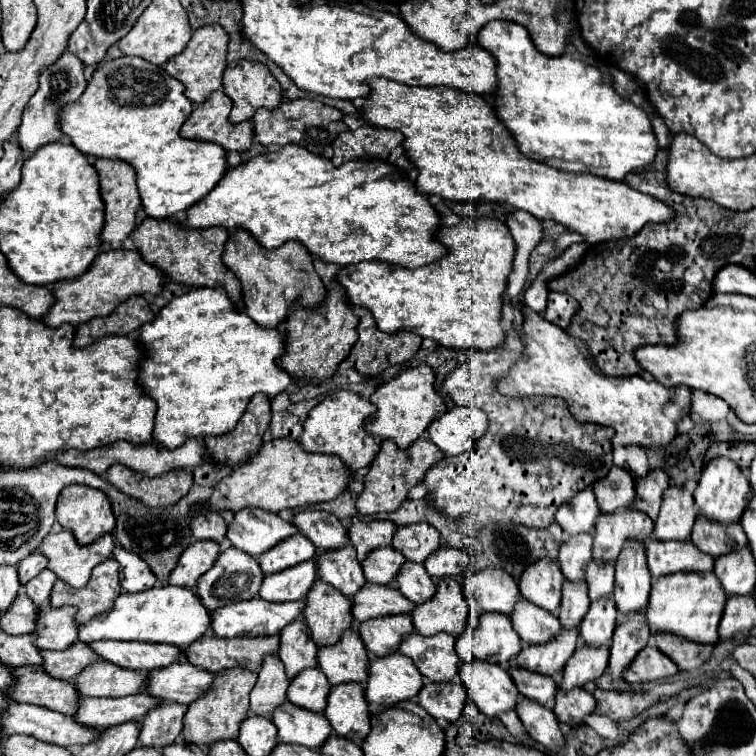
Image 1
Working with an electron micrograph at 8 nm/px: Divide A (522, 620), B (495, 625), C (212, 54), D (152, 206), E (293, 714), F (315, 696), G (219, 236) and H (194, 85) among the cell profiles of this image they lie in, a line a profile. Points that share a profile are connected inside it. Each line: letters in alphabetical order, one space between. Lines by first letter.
A
B
C H
D
E
F
G

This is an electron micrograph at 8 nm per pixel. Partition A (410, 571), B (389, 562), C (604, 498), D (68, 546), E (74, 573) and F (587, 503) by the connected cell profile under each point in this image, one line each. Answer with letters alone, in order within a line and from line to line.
A
B
C
D E
F

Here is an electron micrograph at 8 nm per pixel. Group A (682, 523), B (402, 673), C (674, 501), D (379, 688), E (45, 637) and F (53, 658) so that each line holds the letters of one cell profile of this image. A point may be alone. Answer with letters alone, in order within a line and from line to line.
A C
B D
E
F

